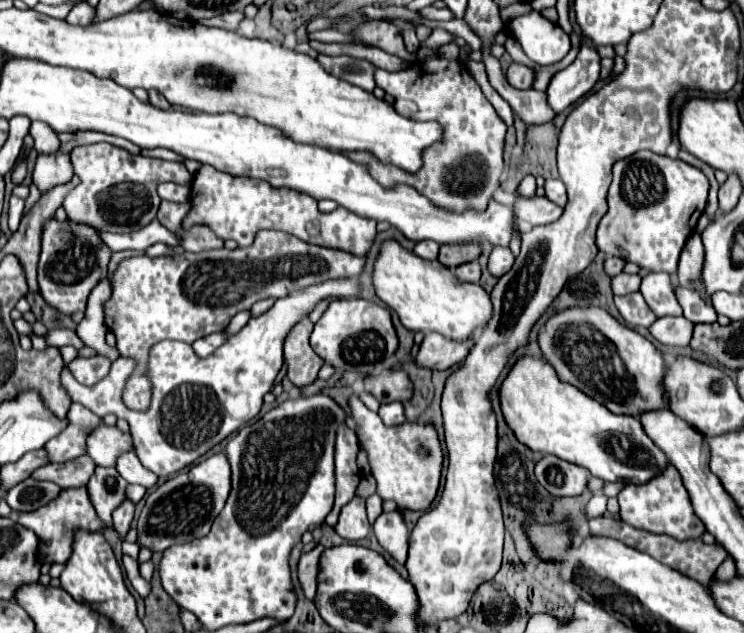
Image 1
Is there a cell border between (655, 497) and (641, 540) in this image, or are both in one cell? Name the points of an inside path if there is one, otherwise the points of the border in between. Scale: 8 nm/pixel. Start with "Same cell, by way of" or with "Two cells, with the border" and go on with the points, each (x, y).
Two cells, with the border (618, 516), (624, 522), (636, 528), (658, 534), (672, 535), (681, 541), (702, 538)

